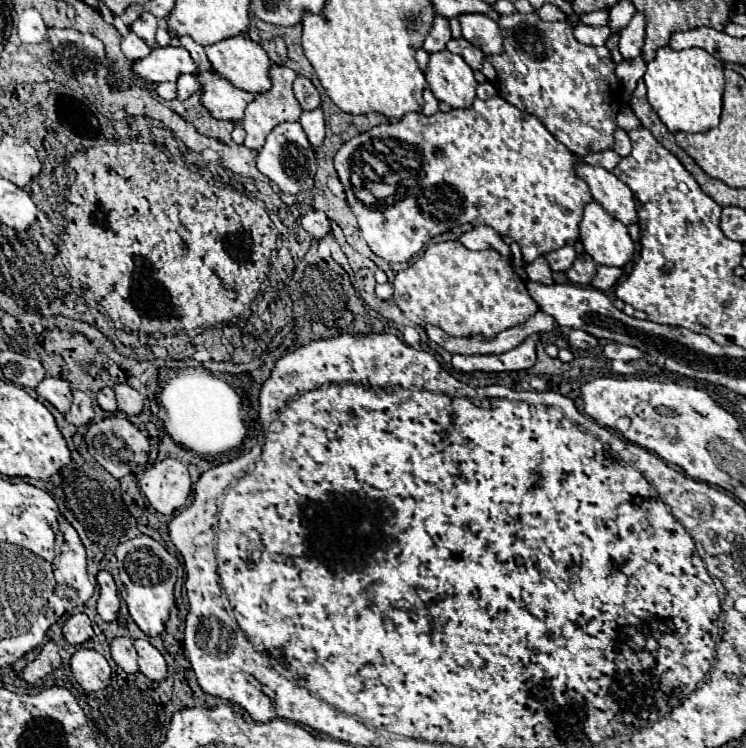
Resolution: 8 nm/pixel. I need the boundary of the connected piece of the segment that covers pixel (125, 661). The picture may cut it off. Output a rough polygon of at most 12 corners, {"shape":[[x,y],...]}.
{"shape":[[130,637],[110,641],[114,663],[126,673],[136,673],[136,649]]}

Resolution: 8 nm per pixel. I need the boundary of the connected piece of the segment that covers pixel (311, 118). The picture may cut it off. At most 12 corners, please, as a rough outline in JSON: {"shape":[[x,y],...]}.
{"shape":[[322,109],[304,111],[300,125],[312,149],[324,141]]}

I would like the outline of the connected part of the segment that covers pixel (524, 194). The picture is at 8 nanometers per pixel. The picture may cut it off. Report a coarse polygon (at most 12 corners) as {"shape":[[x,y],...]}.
{"shape":[[500,95],[406,113],[334,167],[404,263],[488,225],[524,263],[580,239],[574,155]]}

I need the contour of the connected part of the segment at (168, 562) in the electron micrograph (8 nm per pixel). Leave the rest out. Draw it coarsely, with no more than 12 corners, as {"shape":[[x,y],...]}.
{"shape":[[138,535],[116,549],[126,605],[150,637],[174,607],[178,559]]}

